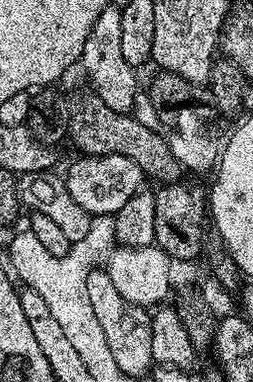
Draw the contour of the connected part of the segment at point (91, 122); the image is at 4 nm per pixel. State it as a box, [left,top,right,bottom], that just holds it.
[67,96,181,183]

